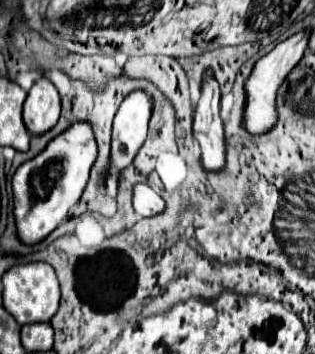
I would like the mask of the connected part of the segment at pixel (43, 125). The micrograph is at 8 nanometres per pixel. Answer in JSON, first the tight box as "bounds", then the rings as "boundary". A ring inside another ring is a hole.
{"bounds":[24,76,60,134],"boundary":[[[40,76],[24,102],[24,124],[32,134],[44,134],[58,122],[58,116],[60,94],[46,76]]]}

